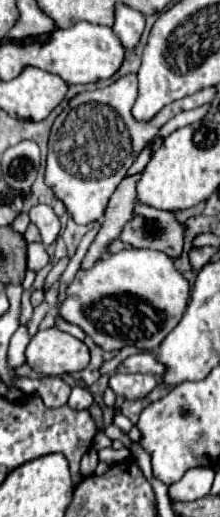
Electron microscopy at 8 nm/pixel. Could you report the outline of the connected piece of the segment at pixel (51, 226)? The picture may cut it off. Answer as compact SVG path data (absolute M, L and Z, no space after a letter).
M38 204L28 214L30 214L30 220L38 226L38 230L42 234L42 242L46 246L50 246L56 240L58 232L60 232L60 220L54 214L54 210L46 204Z

